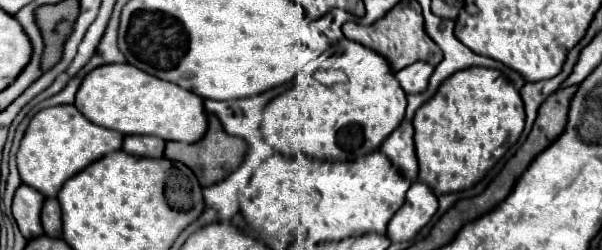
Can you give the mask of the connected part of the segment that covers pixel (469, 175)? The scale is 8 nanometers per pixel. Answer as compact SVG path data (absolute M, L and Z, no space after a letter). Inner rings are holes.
M466 69L456 77L444 81L438 93L424 103L414 119L414 141L418 157L418 179L432 187L436 197L458 193L474 187L496 165L496 161L518 141L524 129L524 103L520 103L518 91L494 69Z

